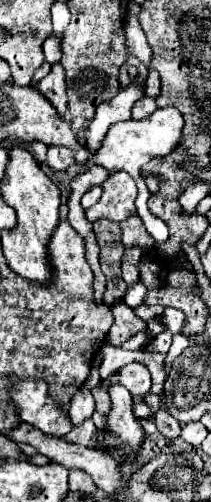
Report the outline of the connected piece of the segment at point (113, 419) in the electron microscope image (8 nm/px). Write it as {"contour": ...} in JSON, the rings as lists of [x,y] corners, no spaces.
{"contour":[[[110,386],[108,394],[112,398],[112,412],[108,418],[108,432],[112,432],[112,446],[116,444],[132,444],[132,448],[140,448],[144,440],[144,430],[138,420],[132,416],[132,394],[124,386]]]}

